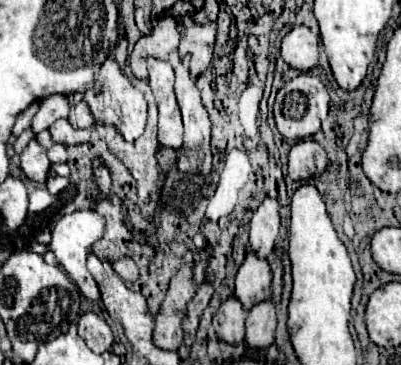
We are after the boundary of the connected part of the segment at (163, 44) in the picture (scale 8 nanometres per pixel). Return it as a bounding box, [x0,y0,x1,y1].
[130,16,180,80]

